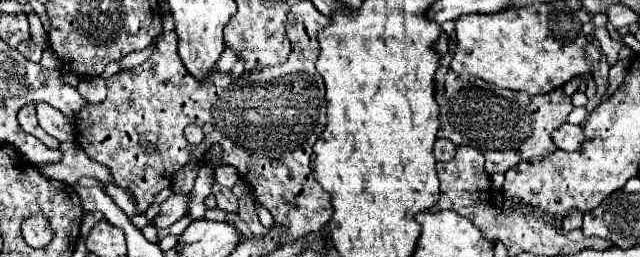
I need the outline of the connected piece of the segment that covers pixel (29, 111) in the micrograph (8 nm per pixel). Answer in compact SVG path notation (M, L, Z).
M29 103L29 105L21 107L21 111L19 111L19 125L23 127L25 133L37 137L37 139L39 139L41 143L45 143L47 147L53 147L53 149L59 147L59 141L57 141L55 137L51 137L49 133L45 133L45 131L39 127L37 117L35 117L35 103Z

